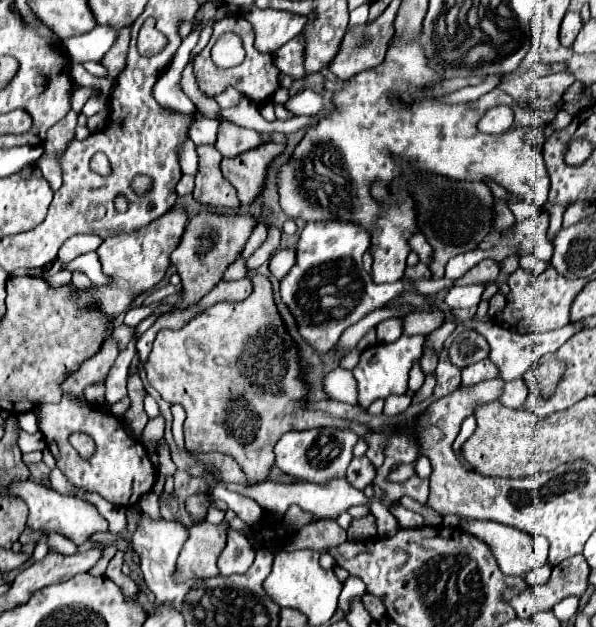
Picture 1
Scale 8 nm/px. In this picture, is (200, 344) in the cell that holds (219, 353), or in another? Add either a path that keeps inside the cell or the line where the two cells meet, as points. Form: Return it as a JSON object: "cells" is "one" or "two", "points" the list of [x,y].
{"cells":"one","points":[[211,344]]}

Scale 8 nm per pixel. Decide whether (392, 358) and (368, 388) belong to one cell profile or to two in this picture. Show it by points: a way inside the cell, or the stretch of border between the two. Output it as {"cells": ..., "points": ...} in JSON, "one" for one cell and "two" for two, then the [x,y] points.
{"cells":"one","points":[[387,378]]}

